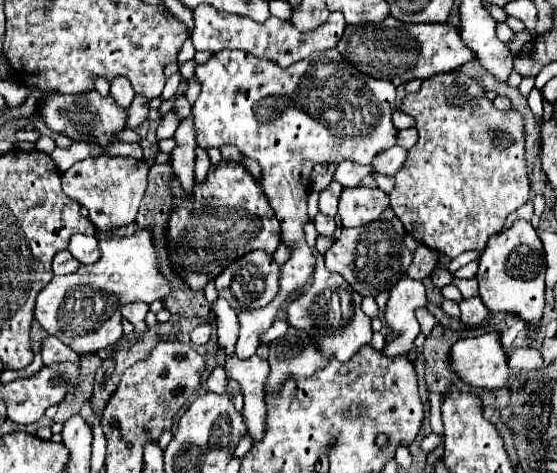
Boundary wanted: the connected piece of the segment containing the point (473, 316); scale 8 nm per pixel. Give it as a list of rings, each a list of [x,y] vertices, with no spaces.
[[[468,298],[468,300],[462,300],[460,302],[460,310],[462,310],[462,316],[460,320],[468,326],[480,326],[486,318],[488,318],[488,308],[484,308],[484,304],[480,302],[480,298]]]

